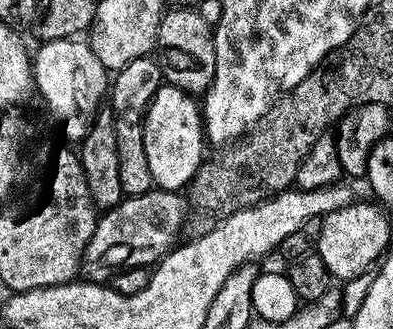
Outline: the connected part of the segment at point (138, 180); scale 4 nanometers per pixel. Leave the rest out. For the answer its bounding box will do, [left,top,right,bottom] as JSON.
[108,55,162,196]

